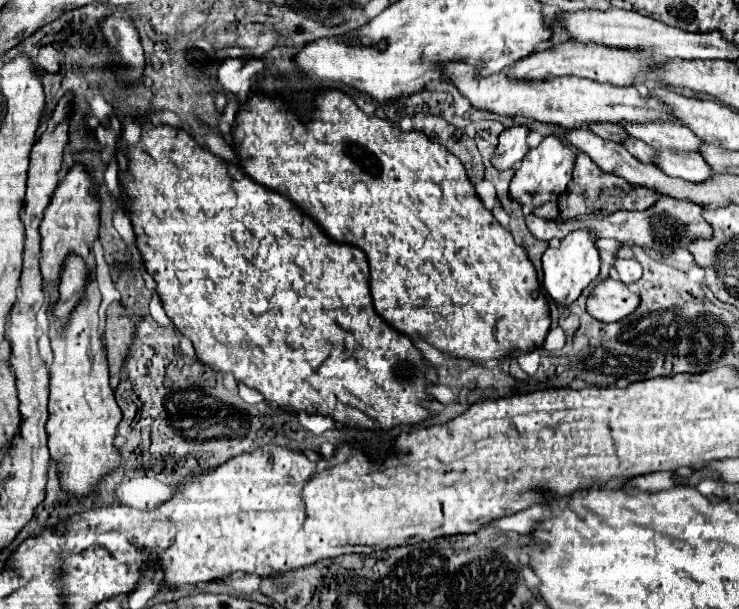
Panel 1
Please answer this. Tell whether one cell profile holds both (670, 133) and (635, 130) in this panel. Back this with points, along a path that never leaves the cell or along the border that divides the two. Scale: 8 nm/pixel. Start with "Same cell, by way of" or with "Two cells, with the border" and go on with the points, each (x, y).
Same cell, by way of (653, 133)

